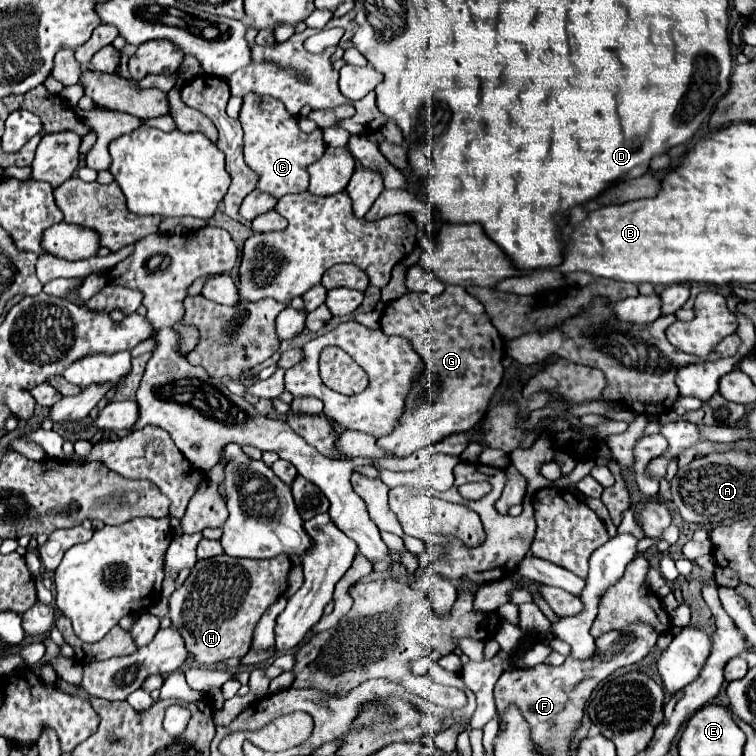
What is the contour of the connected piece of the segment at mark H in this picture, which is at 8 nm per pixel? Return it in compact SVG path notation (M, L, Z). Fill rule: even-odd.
M226 554L198 560L190 576L170 596L172 626L184 638L186 650L202 666L226 658L242 658L252 644L252 634L270 604L286 590L290 558L278 554L268 560L230 558Z

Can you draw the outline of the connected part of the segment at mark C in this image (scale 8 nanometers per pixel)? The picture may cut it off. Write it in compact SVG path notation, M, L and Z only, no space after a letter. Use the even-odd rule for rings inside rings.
M254 92L242 98L240 122L244 128L244 158L254 172L258 172L258 190L270 192L272 196L300 194L308 190L308 166L322 158L326 144L322 140L322 130L310 134L302 132L298 118L292 116L284 104L272 96L258 96Z

